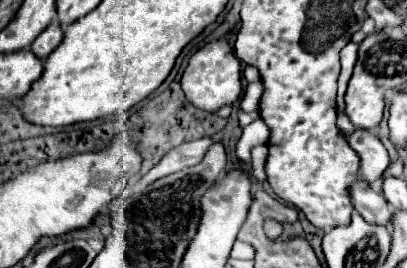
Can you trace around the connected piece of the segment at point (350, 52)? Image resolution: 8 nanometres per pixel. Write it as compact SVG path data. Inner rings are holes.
M349 42L349 44L340 51L341 72L338 79L336 97L337 112L339 113L345 112L344 96L347 90L349 78L351 78L353 74L355 62L357 62L357 48L359 48L359 46L357 46L355 42Z

